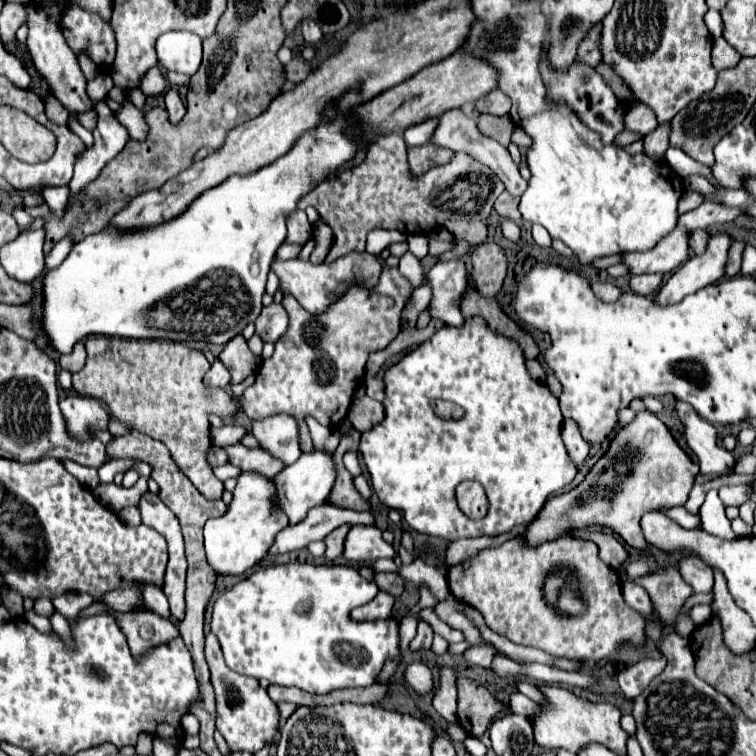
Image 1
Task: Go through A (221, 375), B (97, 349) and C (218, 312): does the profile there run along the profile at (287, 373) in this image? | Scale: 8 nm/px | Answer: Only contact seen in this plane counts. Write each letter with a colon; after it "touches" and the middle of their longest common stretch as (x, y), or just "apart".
A: apart
B: touches (240, 406)
C: apart

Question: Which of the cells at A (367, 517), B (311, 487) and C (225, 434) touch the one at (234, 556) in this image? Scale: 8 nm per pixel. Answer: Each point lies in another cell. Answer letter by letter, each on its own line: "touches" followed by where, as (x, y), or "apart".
A: touches (274, 540)
B: touches (277, 503)
C: apart

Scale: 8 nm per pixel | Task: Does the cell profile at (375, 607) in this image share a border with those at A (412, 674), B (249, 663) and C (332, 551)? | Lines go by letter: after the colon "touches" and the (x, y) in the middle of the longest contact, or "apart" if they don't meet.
A: apart
B: touches (365, 620)
C: apart

